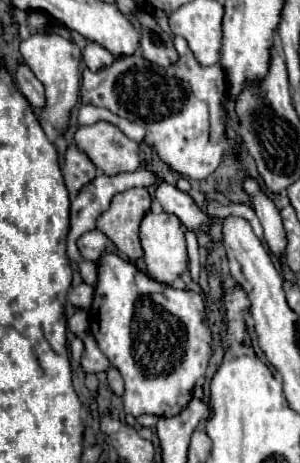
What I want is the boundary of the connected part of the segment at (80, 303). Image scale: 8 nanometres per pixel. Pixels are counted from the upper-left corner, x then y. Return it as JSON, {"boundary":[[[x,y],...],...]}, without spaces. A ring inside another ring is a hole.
{"boundary":[[[81,283],[81,285],[73,287],[73,291],[69,293],[69,301],[77,309],[89,309],[91,299],[93,299],[93,287],[87,285],[87,283]]]}

